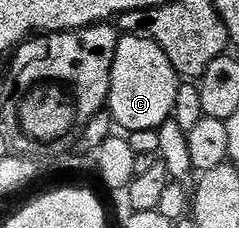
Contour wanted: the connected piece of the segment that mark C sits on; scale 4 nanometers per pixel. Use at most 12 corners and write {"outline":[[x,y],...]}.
{"outline":[[123,33],[110,73],[115,127],[157,131],[180,85],[164,48]]}

